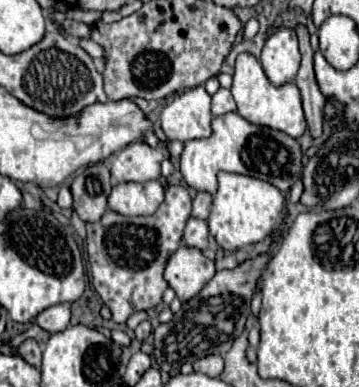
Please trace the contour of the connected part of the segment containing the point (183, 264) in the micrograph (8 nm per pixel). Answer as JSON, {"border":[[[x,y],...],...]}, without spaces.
{"border":[[[180,246],[168,260],[164,278],[174,288],[180,302],[194,298],[216,274],[214,262],[208,260],[200,250]]]}

